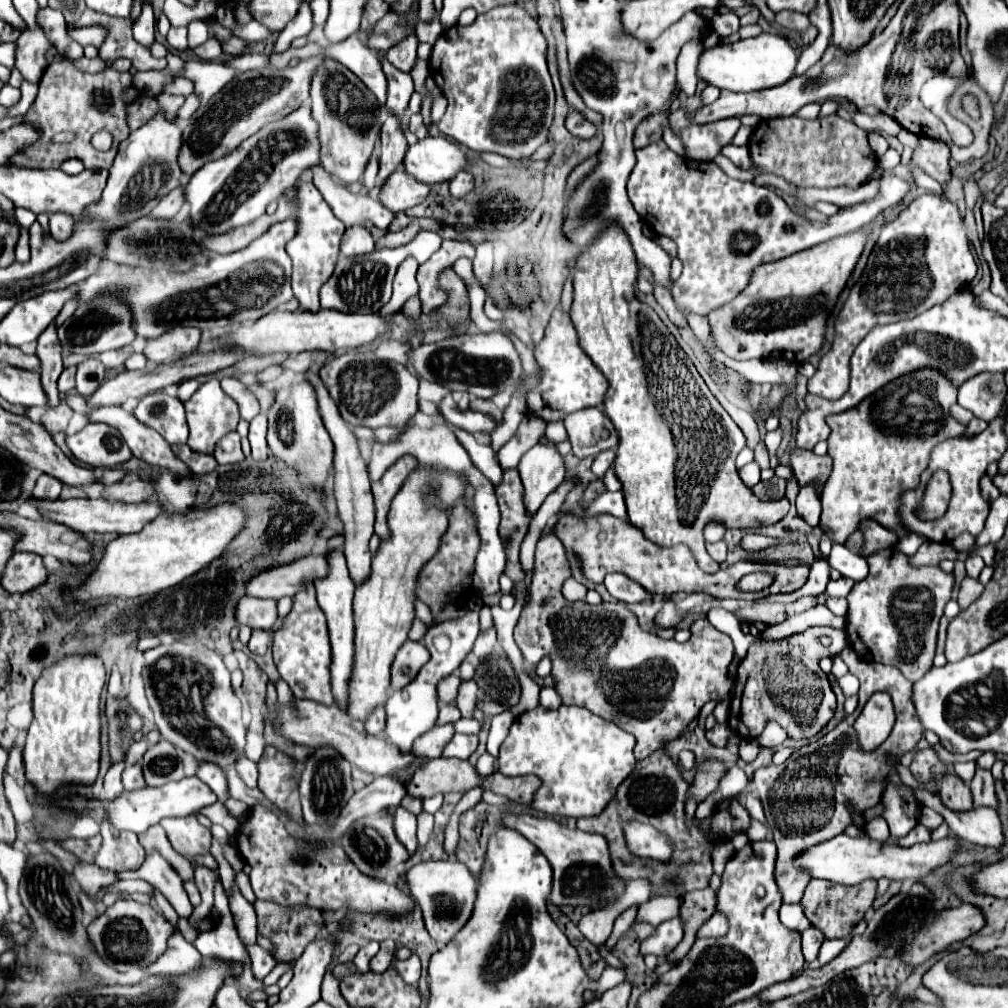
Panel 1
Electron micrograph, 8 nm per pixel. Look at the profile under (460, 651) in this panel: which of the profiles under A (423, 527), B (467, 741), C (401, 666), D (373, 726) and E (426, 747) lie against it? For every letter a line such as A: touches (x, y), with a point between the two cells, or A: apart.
A: touches (387, 698)
B: apart
C: touches (420, 667)
D: touches (385, 720)
E: touches (421, 736)

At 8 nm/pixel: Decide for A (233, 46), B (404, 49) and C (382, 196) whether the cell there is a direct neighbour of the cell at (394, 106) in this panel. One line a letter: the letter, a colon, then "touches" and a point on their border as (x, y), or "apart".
A: apart
B: touches (394, 65)
C: apart

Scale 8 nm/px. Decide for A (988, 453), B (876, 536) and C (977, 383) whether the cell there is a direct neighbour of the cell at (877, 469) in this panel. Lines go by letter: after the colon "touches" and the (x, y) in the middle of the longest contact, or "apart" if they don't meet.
A: touches (919, 482)
B: touches (884, 526)
C: touches (957, 395)

